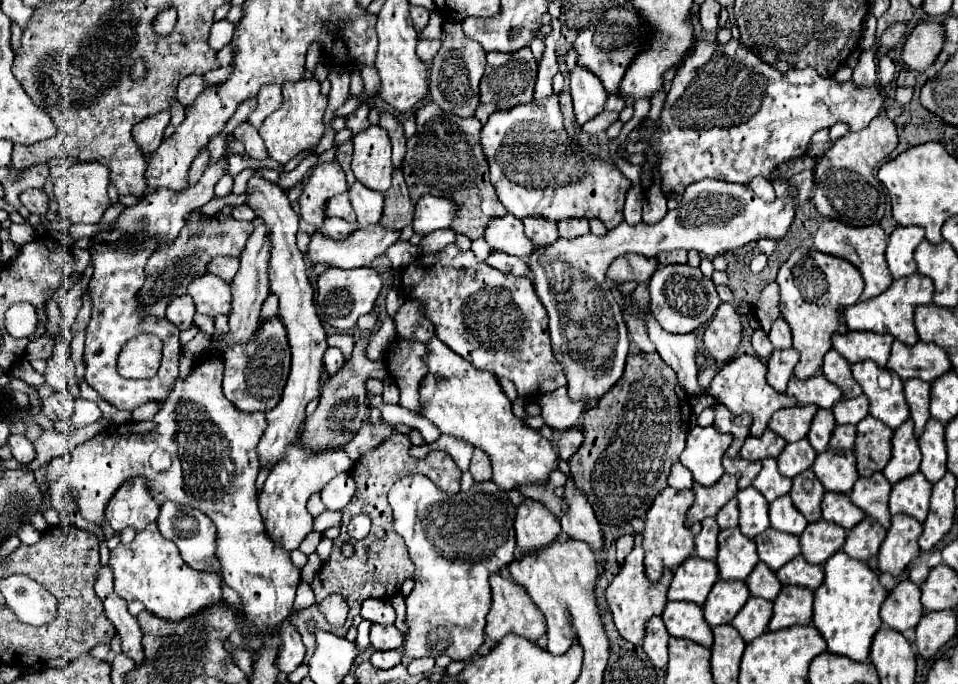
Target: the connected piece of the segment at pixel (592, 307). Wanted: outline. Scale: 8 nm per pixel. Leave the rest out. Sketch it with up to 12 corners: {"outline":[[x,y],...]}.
{"outline":[[700,180],[658,224],[558,238],[526,264],[570,398],[602,398],[630,338],[616,256],[780,240],[786,198]]}

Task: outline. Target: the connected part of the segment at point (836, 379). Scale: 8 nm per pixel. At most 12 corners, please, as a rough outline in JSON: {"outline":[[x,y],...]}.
{"outline":[[826,352],[822,372],[844,398],[856,398],[862,388],[850,364],[836,352]]}

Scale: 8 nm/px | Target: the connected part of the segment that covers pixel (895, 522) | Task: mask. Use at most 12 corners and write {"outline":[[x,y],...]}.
{"outline":[[892,516],[878,568],[898,576],[918,554],[922,524]]}

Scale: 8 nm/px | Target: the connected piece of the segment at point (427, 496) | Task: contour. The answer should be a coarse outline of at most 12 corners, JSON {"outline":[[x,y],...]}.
{"outline":[[422,474],[388,502],[416,566],[406,658],[470,660],[514,560],[494,482]]}

